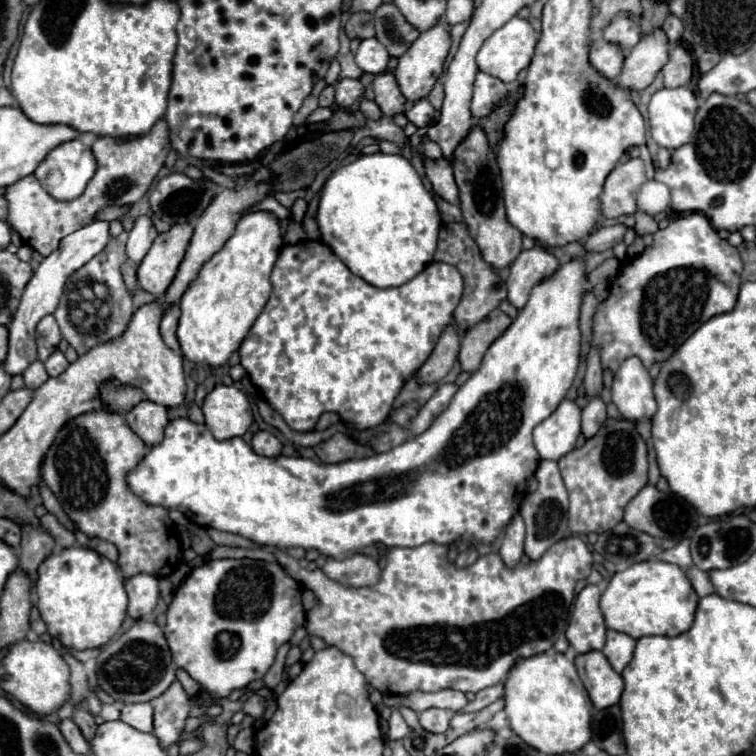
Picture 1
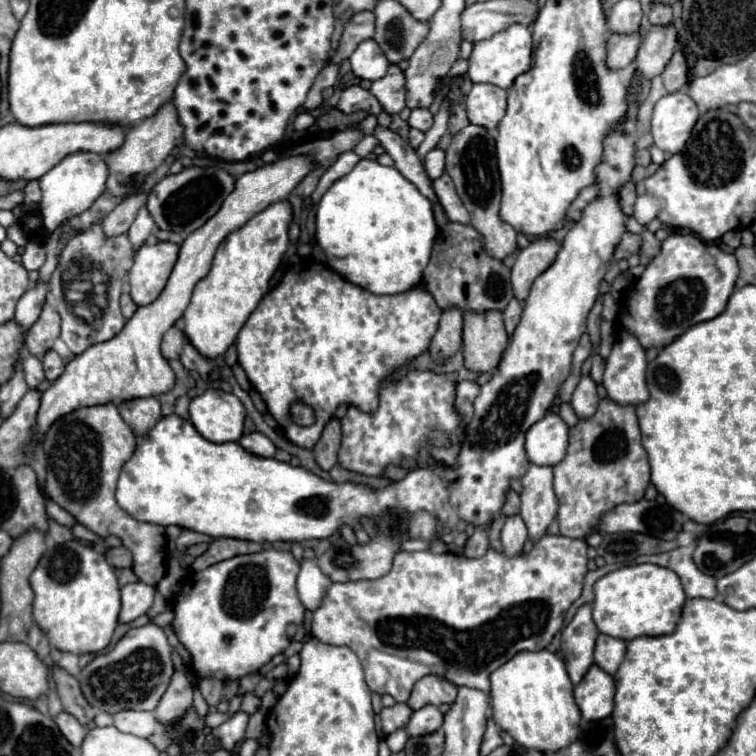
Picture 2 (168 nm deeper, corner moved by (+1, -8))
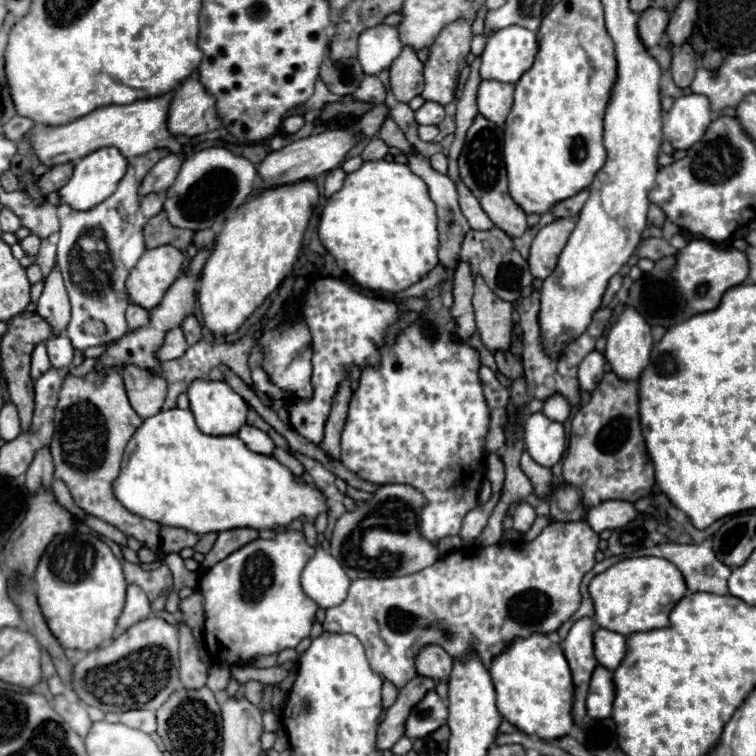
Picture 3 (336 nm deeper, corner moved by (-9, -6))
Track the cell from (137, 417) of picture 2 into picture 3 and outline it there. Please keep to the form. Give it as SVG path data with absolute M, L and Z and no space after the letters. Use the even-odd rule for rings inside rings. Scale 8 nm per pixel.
M126 366L122 370L122 378L130 406L142 420L162 410L166 400L166 380L162 376L140 370L136 366Z

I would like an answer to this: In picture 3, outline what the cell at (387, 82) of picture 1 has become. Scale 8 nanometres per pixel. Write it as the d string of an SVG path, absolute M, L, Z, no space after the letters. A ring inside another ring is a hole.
M402 48L400 56L390 66L390 88L398 102L408 104L424 88L422 62L412 48Z

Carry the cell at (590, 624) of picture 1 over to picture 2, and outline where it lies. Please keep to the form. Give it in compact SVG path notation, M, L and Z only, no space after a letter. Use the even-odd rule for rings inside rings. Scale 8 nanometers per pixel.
M584 604L562 632L562 656L572 684L578 684L594 664L594 640L598 630L592 620L592 606Z

